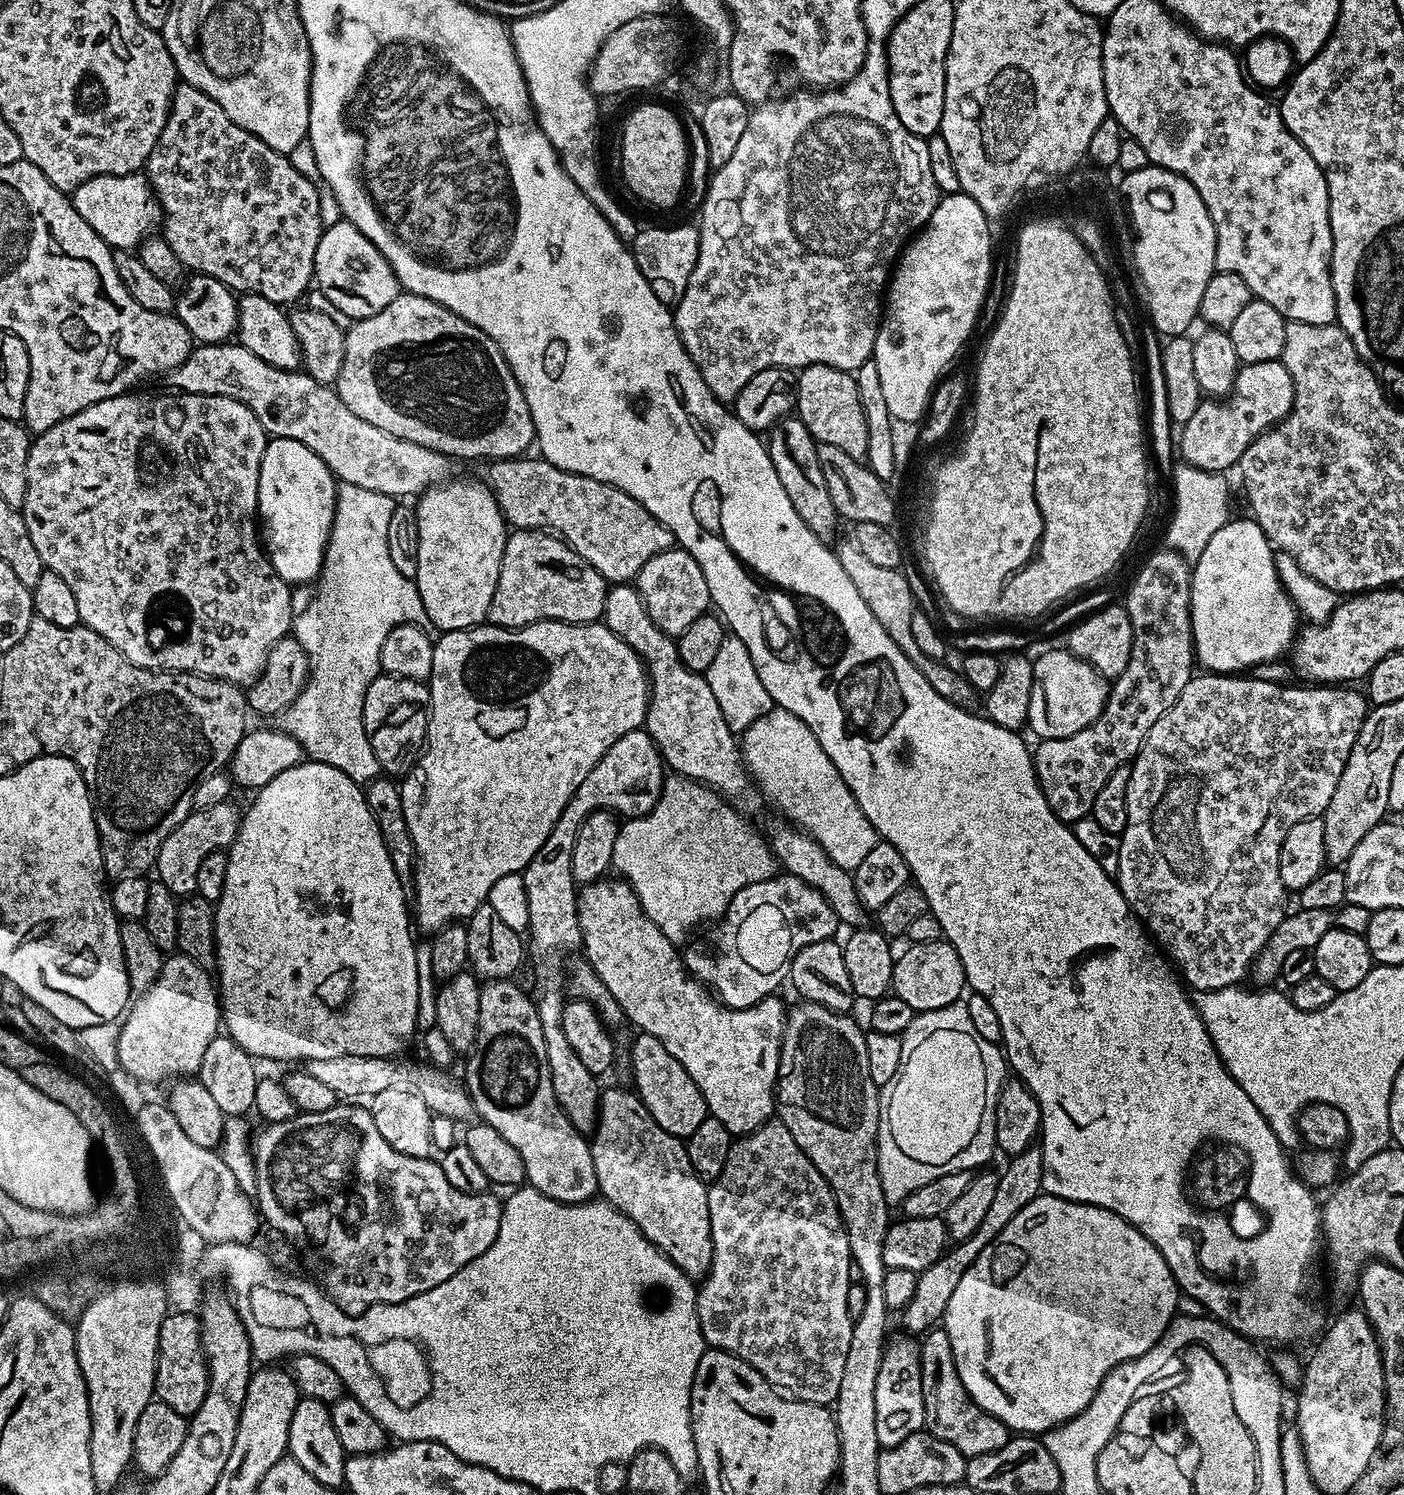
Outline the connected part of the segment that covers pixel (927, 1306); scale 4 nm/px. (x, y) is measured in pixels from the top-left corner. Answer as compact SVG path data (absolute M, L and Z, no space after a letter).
M1033 1146L1022 1150L1022 1154L1011 1157L1007 1163L1008 1169L1003 1169L998 1178L998 1191L994 1194L994 1203L987 1208L978 1230L974 1234L970 1234L970 1238L953 1243L944 1255L938 1258L938 1262L934 1262L926 1270L918 1273L914 1296L902 1313L904 1328L908 1331L905 1333L927 1333L929 1329L939 1325L945 1319L950 1306L950 1297L958 1288L958 1281L961 1280L962 1274L966 1274L966 1270L970 1270L970 1266L974 1266L978 1254L982 1254L982 1250L986 1250L986 1246L996 1243L998 1234L1002 1234L1006 1230L1006 1226L1010 1226L1014 1214L1018 1214L1018 1210L1022 1210L1035 1196L1041 1195L1044 1186L1043 1147Z

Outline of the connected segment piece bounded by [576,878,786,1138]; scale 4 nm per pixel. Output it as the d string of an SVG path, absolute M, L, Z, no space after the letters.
M601 878L592 881L591 884L583 885L579 889L576 898L576 913L580 923L582 952L588 955L585 956L586 962L598 974L598 978L602 978L602 982L606 982L606 990L610 990L610 994L614 994L614 1002L618 1002L618 1006L624 1012L625 1021L629 1025L632 1023L636 1030L640 1032L654 1034L654 1038L658 1038L658 1042L662 1042L662 1046L666 1046L666 1050L670 1050L670 1054L674 1054L674 1058L678 1058L678 1062L682 1062L682 1066L686 1066L686 1074L690 1074L690 1078L694 1078L694 1086L698 1086L698 1090L706 1102L708 1115L718 1118L718 1122L722 1122L722 1126L726 1126L726 1130L736 1138L746 1136L756 1128L761 1128L762 1125L768 1123L774 1116L774 1093L776 1090L776 1075L780 1065L780 1043L784 1041L786 1004L783 1004L778 998L779 995L776 994L760 1001L755 1008L728 1008L720 1003L719 999L713 996L703 984L689 976L688 969L684 966L684 961L677 945L670 938L666 938L666 934L662 934L662 930L658 930L658 926L654 926L654 922L650 922L650 918L644 913L642 906L638 902L632 885L620 878L612 879Z

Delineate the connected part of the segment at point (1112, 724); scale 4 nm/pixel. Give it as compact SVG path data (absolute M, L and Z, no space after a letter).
M1171 550L1156 552L1140 568L1132 589L1128 592L1126 607L1130 614L1132 627L1132 649L1130 662L1126 662L1126 670L1111 681L1108 700L1104 704L1102 714L1086 730L1078 730L1078 734L1070 734L1070 738L1054 738L1040 740L1034 748L1036 777L1040 783L1042 794L1046 794L1046 802L1050 802L1050 810L1063 824L1074 826L1080 820L1089 819L1092 815L1094 798L1098 798L1098 790L1106 786L1106 778L1114 774L1114 770L1125 767L1135 760L1144 744L1146 734L1158 718L1186 690L1186 682L1194 675L1194 645L1192 643L1192 569L1189 561L1179 553Z

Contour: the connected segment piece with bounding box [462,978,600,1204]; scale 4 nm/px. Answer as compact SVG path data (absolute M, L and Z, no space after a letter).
M512 978L507 980L489 980L481 987L480 997L478 998L478 1030L476 1031L474 1042L472 1043L472 1051L467 1053L466 1056L468 1065L464 1068L462 1083L464 1087L468 1089L475 1115L479 1117L483 1123L494 1126L494 1130L498 1130L498 1134L502 1134L502 1138L506 1138L506 1142L510 1142L510 1146L514 1146L514 1150L518 1150L518 1154L522 1154L522 1166L526 1166L524 1179L531 1187L537 1188L542 1194L546 1194L546 1198L554 1198L563 1204L586 1204L600 1191L598 1178L594 1174L592 1145L589 1137L585 1135L585 1133L579 1132L570 1122L570 1118L566 1118L566 1114L562 1110L562 1106L554 1094L552 1071L550 1070L550 1062L546 1058L546 1038L542 1038L542 1022L538 1018L535 999L533 999L531 995L528 997L527 994L515 984L516 982L517 981Z

